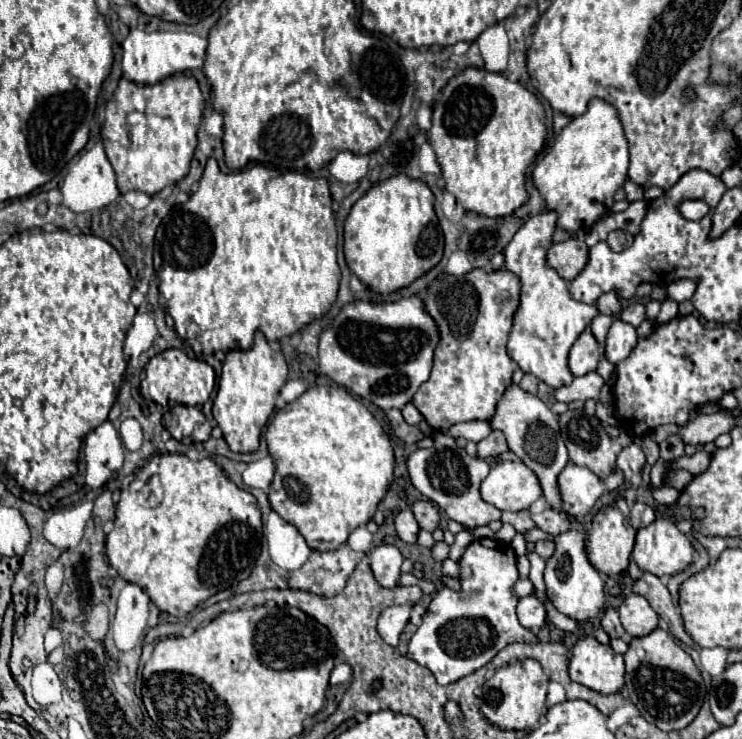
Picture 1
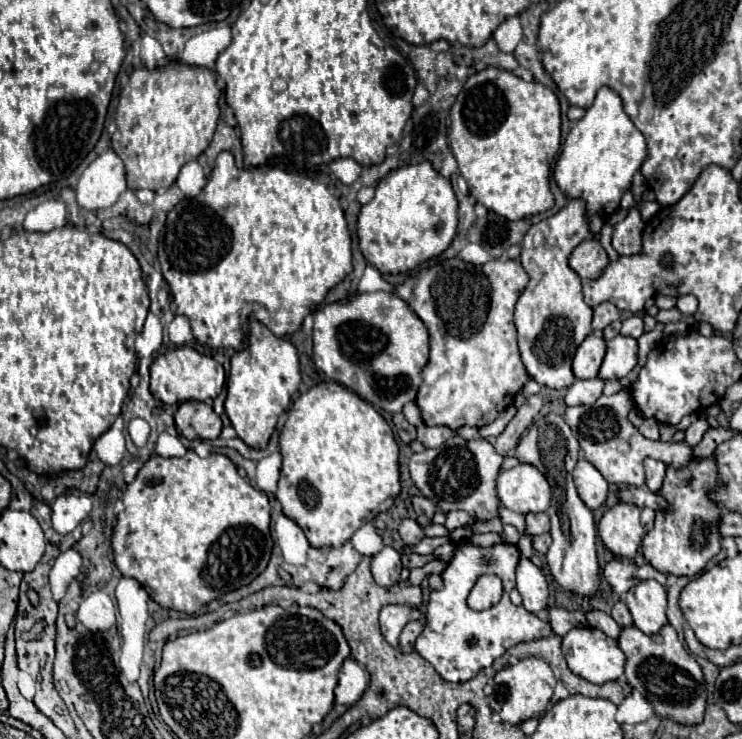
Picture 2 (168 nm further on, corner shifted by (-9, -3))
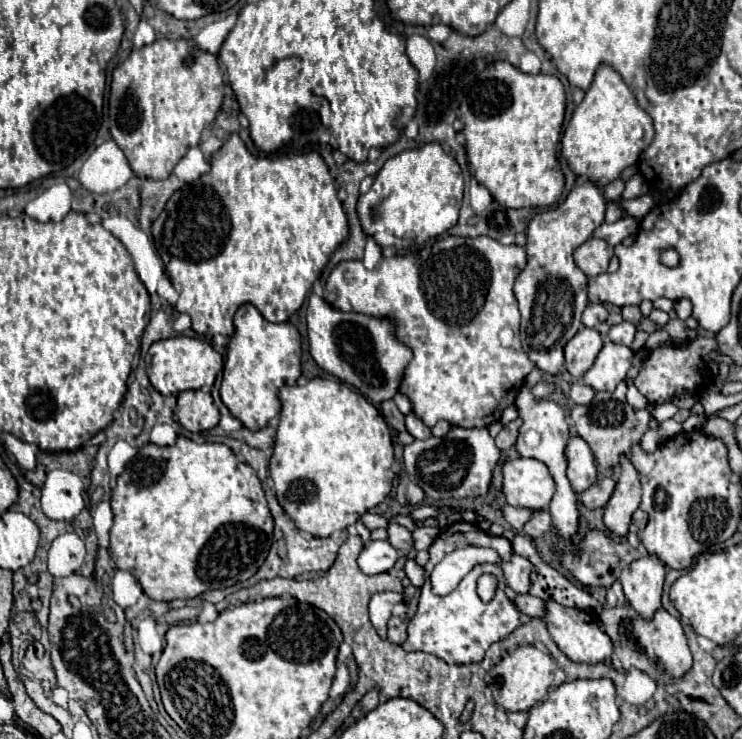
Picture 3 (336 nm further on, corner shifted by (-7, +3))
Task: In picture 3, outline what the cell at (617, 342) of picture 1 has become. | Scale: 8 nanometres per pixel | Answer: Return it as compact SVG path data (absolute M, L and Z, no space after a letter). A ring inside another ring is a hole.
M606 342L594 366L584 374L584 384L594 392L612 392L626 378L634 352L628 346Z

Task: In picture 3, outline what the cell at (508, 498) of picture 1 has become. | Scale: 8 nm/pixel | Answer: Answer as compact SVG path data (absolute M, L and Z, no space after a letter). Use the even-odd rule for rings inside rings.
M534 458L508 460L502 466L504 484L502 492L510 506L522 506L528 510L546 508L556 492L556 484L548 466Z

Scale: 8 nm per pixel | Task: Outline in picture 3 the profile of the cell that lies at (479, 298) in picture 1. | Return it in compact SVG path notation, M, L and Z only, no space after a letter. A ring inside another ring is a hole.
M444 236L440 242L436 240L430 240L426 246L422 248L416 248L412 250L410 254L400 254L400 256L382 256L380 258L380 264L374 268L374 270L366 270L366 266L360 262L360 260L344 260L340 264L336 264L336 268L330 272L328 280L326 280L326 286L324 286L324 300L334 306L334 308L340 308L342 312L358 312L358 314L366 314L366 316L374 316L374 318L388 318L394 322L394 330L396 330L396 338L406 344L414 358L410 360L410 364L404 368L404 378L402 378L402 384L400 384L400 392L404 396L408 396L408 400L412 402L412 410L414 414L428 426L432 428L436 422L440 420L446 420L450 422L452 426L458 426L458 428L486 428L494 422L500 420L502 412L514 404L516 400L516 394L518 390L522 388L526 376L532 372L534 364L528 360L528 354L522 350L522 344L520 344L520 334L518 334L518 326L520 326L520 312L518 312L518 302L514 298L514 292L512 292L512 286L514 286L514 280L516 276L520 274L520 270L524 268L526 264L526 252L524 248L516 246L516 244L510 244L510 246L504 246L500 244L498 240L490 238L490 236L478 236L478 238L460 238L460 236ZM502 328L512 328L514 332L514 340L510 346L502 346L500 342L500 330Z

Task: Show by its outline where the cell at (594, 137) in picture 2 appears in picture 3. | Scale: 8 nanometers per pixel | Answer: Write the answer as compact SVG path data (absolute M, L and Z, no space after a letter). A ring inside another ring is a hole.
M600 64L592 86L586 90L584 100L576 106L568 128L562 136L562 156L578 176L596 180L606 186L620 176L626 166L638 162L640 154L654 140L652 118L636 102L634 92L622 76L608 64Z

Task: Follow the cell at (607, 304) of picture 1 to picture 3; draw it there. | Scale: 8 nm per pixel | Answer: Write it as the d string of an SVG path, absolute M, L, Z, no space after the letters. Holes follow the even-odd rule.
M588 304L582 314L582 324L588 328L594 328L594 326L606 322L606 318L608 318L608 310L602 304Z

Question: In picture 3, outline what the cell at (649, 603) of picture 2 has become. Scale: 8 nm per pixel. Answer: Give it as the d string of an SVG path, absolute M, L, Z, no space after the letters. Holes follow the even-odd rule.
M646 554L628 564L628 568L624 568L624 572L620 574L620 582L628 602L644 618L652 618L654 612L662 606L660 594L664 572L664 562L654 554Z

